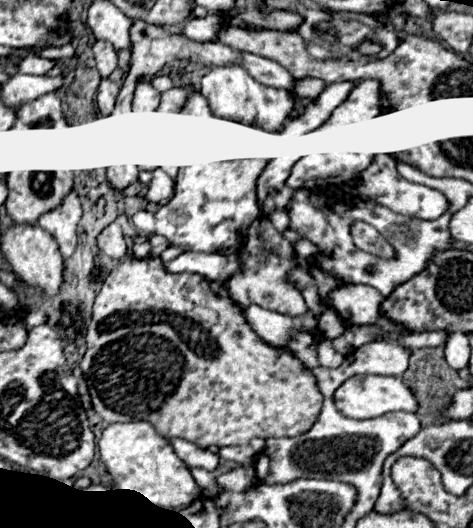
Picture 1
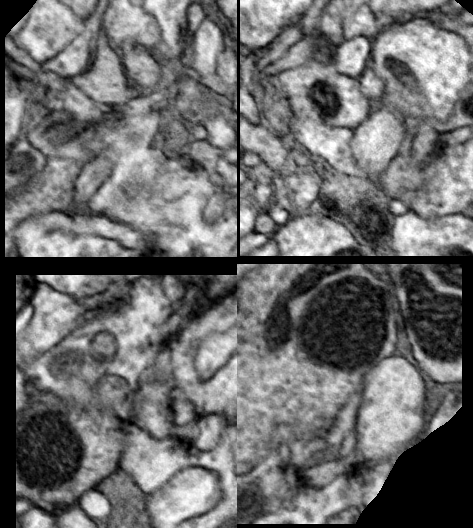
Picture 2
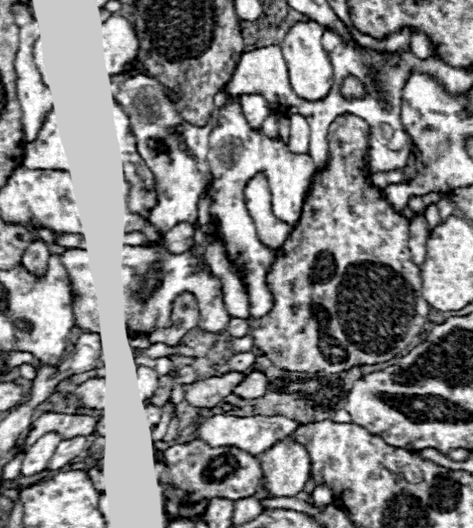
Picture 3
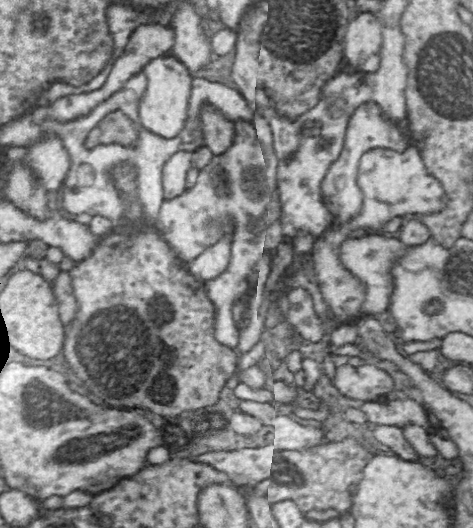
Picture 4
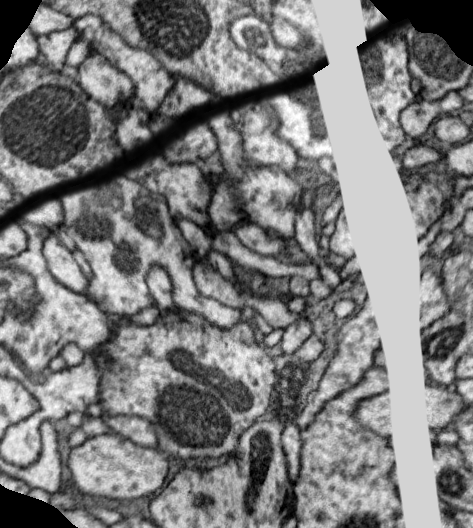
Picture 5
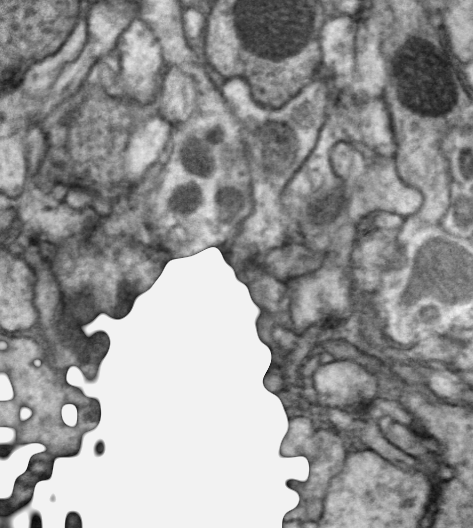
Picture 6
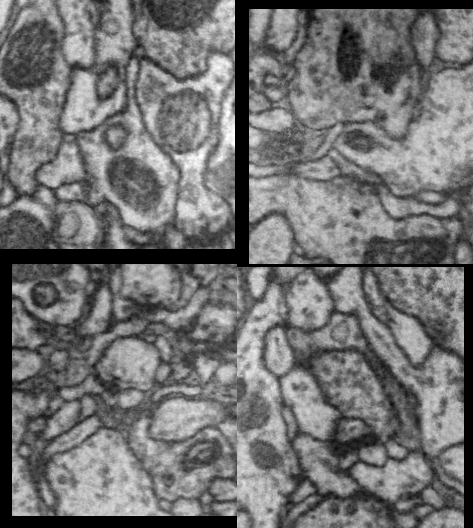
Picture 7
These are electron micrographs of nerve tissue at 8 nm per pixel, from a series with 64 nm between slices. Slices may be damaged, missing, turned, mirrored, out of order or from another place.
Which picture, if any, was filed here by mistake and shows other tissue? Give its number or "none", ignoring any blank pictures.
none

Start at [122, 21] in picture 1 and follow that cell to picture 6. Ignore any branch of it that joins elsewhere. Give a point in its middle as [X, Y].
[404, 438]

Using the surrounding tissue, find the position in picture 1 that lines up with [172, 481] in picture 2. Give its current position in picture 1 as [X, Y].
[378, 373]

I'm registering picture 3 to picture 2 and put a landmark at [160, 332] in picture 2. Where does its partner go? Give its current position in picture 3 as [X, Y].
[200, 186]

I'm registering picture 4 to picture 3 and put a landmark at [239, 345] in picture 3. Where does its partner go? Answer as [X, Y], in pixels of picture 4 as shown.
[252, 374]

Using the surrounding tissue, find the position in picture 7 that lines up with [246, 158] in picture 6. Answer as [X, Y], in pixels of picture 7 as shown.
[211, 131]

